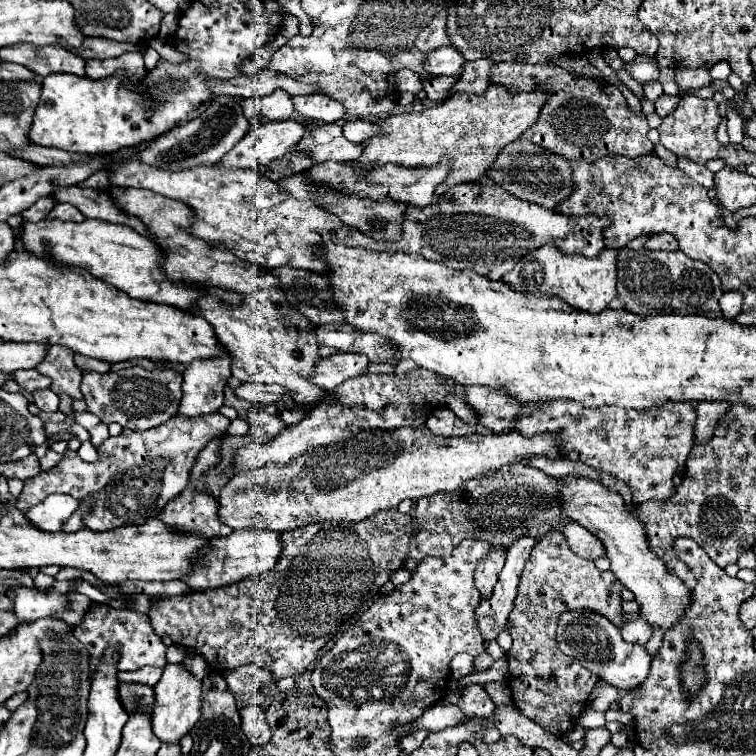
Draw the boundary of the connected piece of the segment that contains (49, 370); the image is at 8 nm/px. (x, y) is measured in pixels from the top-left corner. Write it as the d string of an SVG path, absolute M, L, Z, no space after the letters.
M50 346L44 362L38 364L36 370L52 378L50 390L54 394L68 394L72 398L82 398L78 388L82 372L74 364L74 352L66 350L66 346Z

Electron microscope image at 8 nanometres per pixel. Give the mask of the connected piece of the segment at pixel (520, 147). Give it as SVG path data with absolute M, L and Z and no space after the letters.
M518 138L516 142L506 144L506 148L502 148L502 154L498 154L498 158L486 170L486 176L512 196L540 206L544 200L552 200L552 204L558 206L558 202L564 202L574 192L570 162L550 150L534 146L534 142L526 142L526 138Z

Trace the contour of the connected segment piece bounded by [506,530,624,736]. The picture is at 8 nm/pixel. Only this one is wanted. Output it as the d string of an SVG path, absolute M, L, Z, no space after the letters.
M550 530L532 550L518 584L518 596L508 618L508 632L514 640L506 654L508 686L516 708L544 730L556 736L566 734L578 724L586 700L598 682L584 666L562 654L554 642L558 616L566 610L594 610L610 618L618 628L624 624L620 598L622 586L608 570L599 571L594 562L578 558L566 544L560 530Z

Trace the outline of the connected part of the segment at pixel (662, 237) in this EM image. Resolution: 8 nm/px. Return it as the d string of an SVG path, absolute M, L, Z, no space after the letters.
M662 232L662 234L654 234L648 238L646 242L648 250L678 250L678 242L674 236Z

